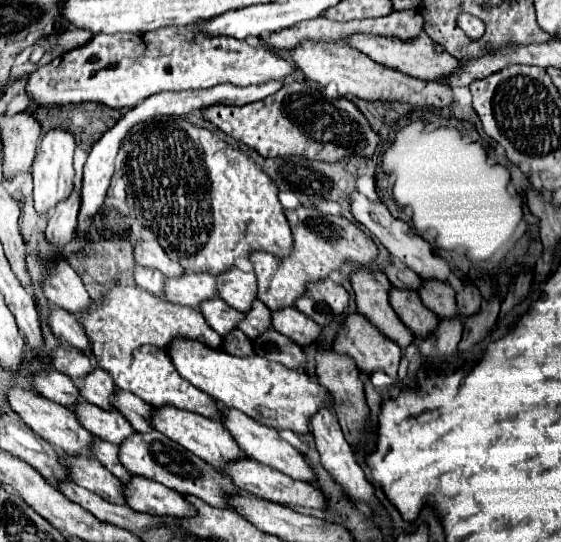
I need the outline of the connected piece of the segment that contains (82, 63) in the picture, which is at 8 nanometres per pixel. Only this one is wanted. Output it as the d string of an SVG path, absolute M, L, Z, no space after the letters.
M162 27L150 33L94 35L86 45L30 73L26 77L26 95L32 107L92 101L114 109L132 109L146 97L162 91L208 89L222 83L238 87L262 85L266 81L288 81L294 71L294 61L282 59L262 47L252 47L232 37L208 37L188 27Z

